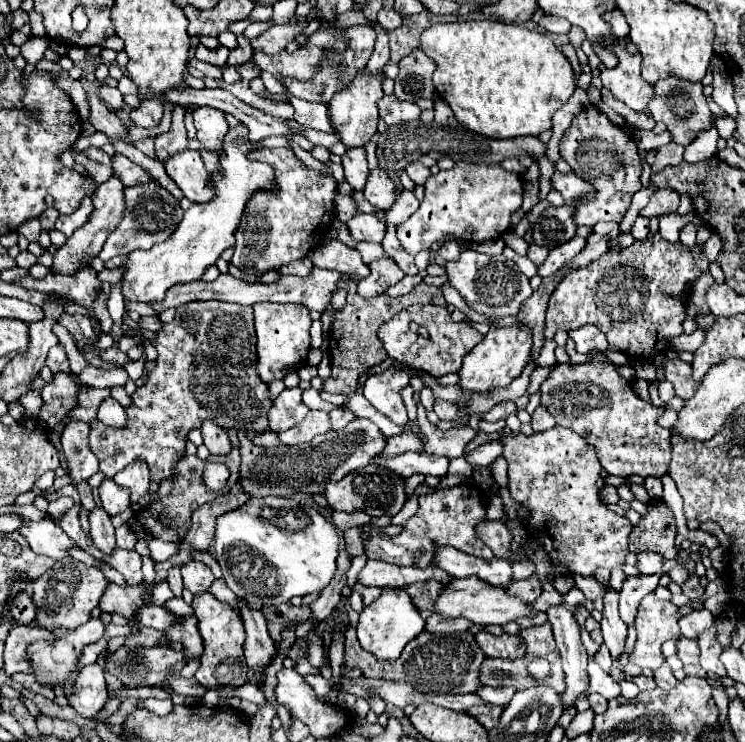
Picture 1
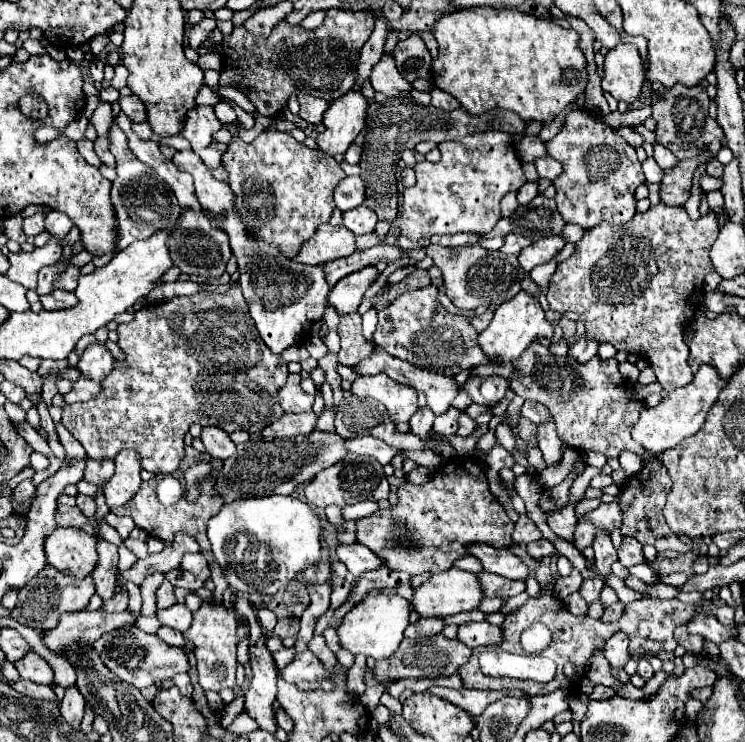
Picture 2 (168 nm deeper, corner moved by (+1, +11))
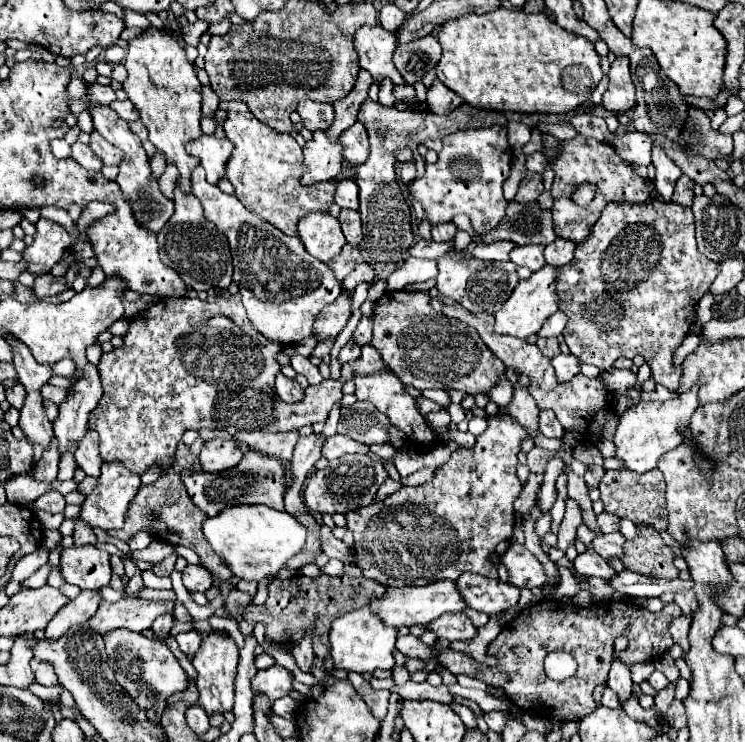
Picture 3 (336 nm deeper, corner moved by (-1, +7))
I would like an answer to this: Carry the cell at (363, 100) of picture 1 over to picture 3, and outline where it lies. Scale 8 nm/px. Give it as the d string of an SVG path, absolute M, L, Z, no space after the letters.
M314 132L312 140L304 146L304 172L302 186L326 182L342 170L342 144L330 142L326 132Z

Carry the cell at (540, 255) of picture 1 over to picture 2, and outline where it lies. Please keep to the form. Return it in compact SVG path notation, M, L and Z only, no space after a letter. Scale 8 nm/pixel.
M508 234L506 236L506 242L504 242L504 246L502 246L502 252L504 254L514 254L514 256L518 256L524 248L528 248L532 244L532 240L528 240L528 238L524 238L524 236L520 236L520 234Z

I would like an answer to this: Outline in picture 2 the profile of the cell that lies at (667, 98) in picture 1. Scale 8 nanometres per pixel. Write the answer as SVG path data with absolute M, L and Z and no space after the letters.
M654 82L650 86L650 106L652 106L652 118L658 122L656 142L672 150L678 160L686 160L706 150L714 138L724 140L720 124L716 124L716 120L708 116L708 102L710 98L700 84L690 88L684 84L676 84L674 88L664 88L662 84Z

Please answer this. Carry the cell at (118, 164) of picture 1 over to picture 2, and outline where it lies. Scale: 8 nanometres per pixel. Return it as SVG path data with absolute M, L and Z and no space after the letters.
M98 136L98 140L94 142L94 148L96 148L96 154L98 154L98 158L102 160L102 164L106 164L106 166L110 166L110 168L116 166L116 160L114 160L114 156L112 156L112 152L110 152L110 140L108 140L108 138Z

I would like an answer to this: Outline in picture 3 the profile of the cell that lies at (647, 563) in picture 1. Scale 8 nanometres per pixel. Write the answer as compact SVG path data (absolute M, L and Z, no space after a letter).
M612 532L612 534L600 534L592 540L592 550L598 552L602 558L612 558L618 556L622 558L622 544L624 544L624 536L620 532Z

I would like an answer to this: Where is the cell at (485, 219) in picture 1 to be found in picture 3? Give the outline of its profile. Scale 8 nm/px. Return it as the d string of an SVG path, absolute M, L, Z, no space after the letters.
M506 126L458 130L442 138L442 150L434 164L426 164L426 174L412 182L412 194L424 206L430 224L450 222L456 214L466 214L476 232L486 234L498 226L506 214L506 198L502 196L502 182L510 174L510 144Z

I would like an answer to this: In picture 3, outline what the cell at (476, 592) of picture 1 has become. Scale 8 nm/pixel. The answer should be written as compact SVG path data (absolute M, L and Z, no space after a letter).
M438 580L426 586L408 586L408 588L388 588L384 596L370 600L370 610L388 626L402 628L414 624L428 624L446 612L464 610L462 596L458 596L458 588L454 588L452 580Z

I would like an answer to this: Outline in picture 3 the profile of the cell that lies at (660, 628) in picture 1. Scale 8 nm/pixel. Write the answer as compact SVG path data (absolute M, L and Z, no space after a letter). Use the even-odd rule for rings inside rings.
M544 600L526 606L514 620L510 620L502 632L488 646L488 654L498 660L494 668L484 666L470 658L464 652L456 652L446 648L440 652L440 664L452 674L470 674L494 688L504 690L510 702L522 712L536 714L546 720L582 720L590 712L598 708L592 698L594 686L604 684L608 678L610 664L614 660L614 640L618 636L626 636L630 646L626 652L616 654L616 658L626 664L650 662L660 658L674 644L668 626L674 618L678 618L678 606L666 604L660 612L650 612L642 606L628 602L594 602L588 608L580 608L576 604L562 604L560 600ZM552 650L564 650L574 656L578 662L578 670L572 678L562 682L554 682L544 674L544 656Z

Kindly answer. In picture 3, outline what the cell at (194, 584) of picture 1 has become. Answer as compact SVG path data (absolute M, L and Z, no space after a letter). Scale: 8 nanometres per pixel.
M188 564L186 570L182 572L182 582L188 590L198 590L198 592L206 592L212 586L212 576L206 568L202 566L194 566Z

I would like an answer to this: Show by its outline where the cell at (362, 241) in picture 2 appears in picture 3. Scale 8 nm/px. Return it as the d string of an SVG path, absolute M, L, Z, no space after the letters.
M346 244L346 246L340 250L338 258L334 256L334 258L330 260L328 268L330 268L330 270L334 272L334 276L342 282L358 264L360 264L360 250L358 250L356 246Z

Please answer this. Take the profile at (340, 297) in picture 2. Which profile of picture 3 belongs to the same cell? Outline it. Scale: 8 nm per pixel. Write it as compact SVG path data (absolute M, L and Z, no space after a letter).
M340 296L330 306L322 308L322 312L316 316L316 322L312 326L312 334L318 338L318 342L324 342L330 336L338 336L340 330L346 326L350 318L350 302L352 296Z

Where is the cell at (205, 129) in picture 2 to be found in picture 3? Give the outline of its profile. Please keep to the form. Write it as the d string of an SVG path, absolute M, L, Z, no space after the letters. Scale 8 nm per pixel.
M202 136L190 144L186 144L186 150L190 156L198 158L202 168L206 170L206 180L210 184L218 184L220 178L226 176L226 162L232 156L234 144L230 144L228 138L214 138L214 136Z

